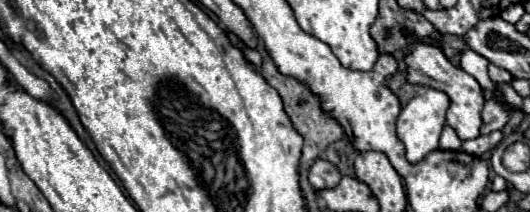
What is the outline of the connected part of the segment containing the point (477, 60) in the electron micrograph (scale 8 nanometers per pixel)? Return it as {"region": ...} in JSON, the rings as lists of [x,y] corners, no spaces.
{"region":[[[464,49],[460,67],[462,67],[466,73],[470,73],[470,75],[480,83],[480,87],[482,87],[484,91],[492,91],[492,93],[500,95],[500,91],[496,89],[496,83],[492,83],[490,75],[488,75],[488,61],[486,61],[482,55],[474,53],[472,49]]]}

